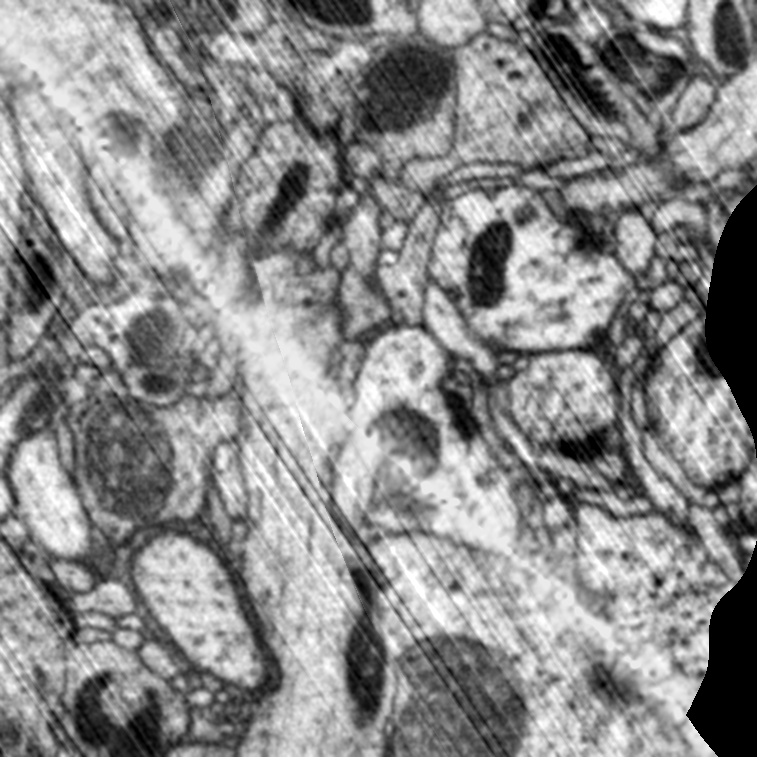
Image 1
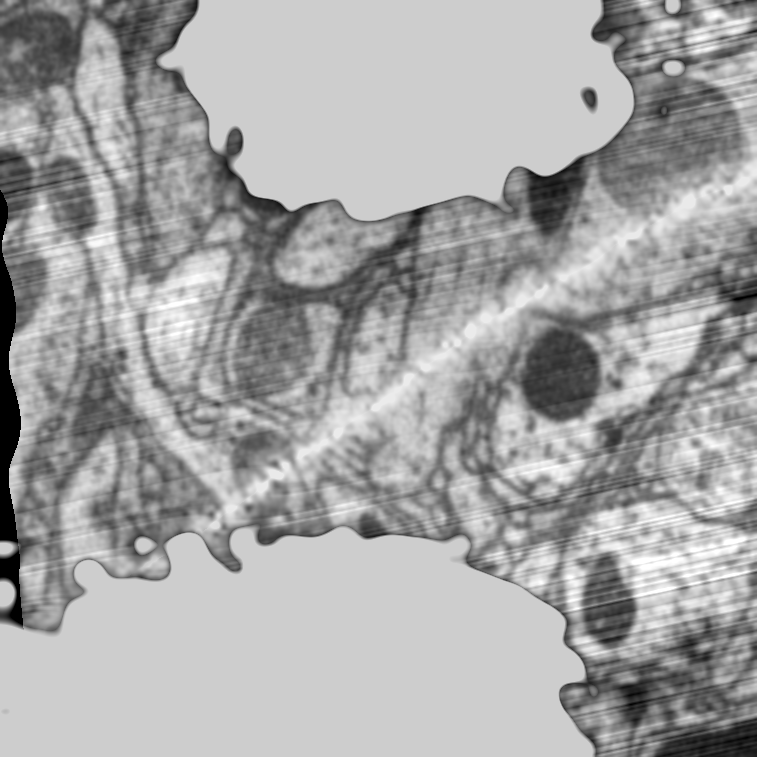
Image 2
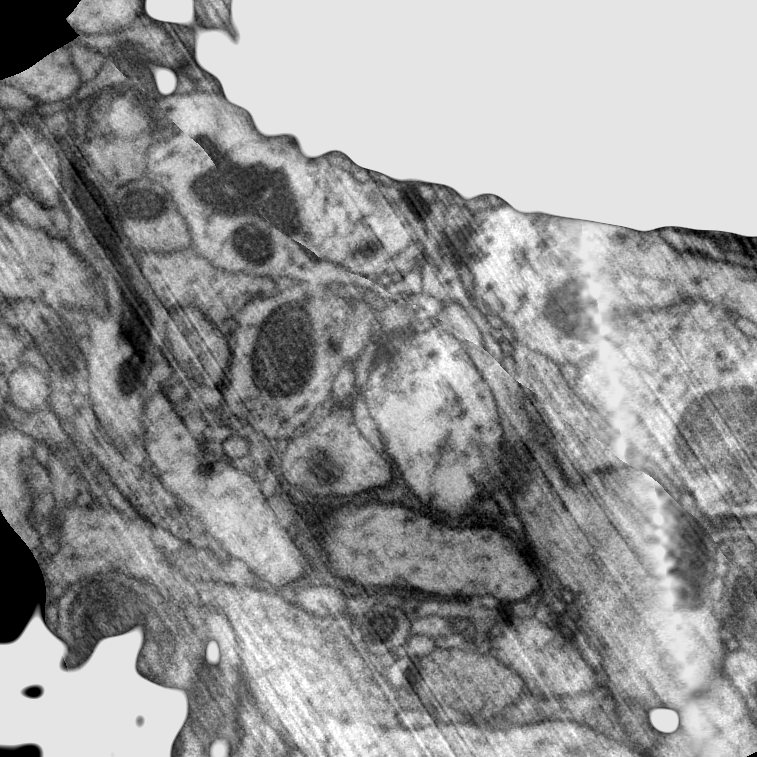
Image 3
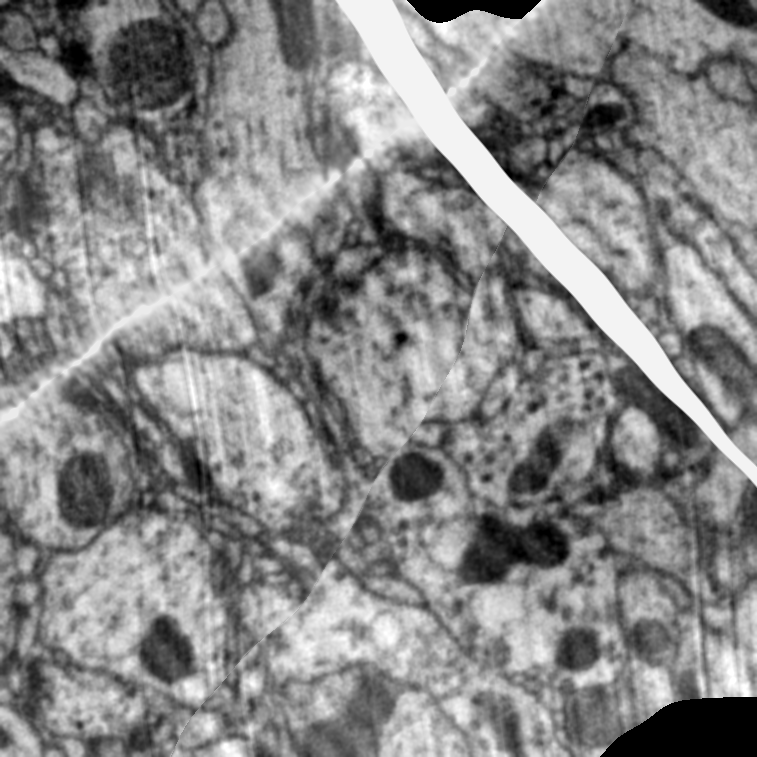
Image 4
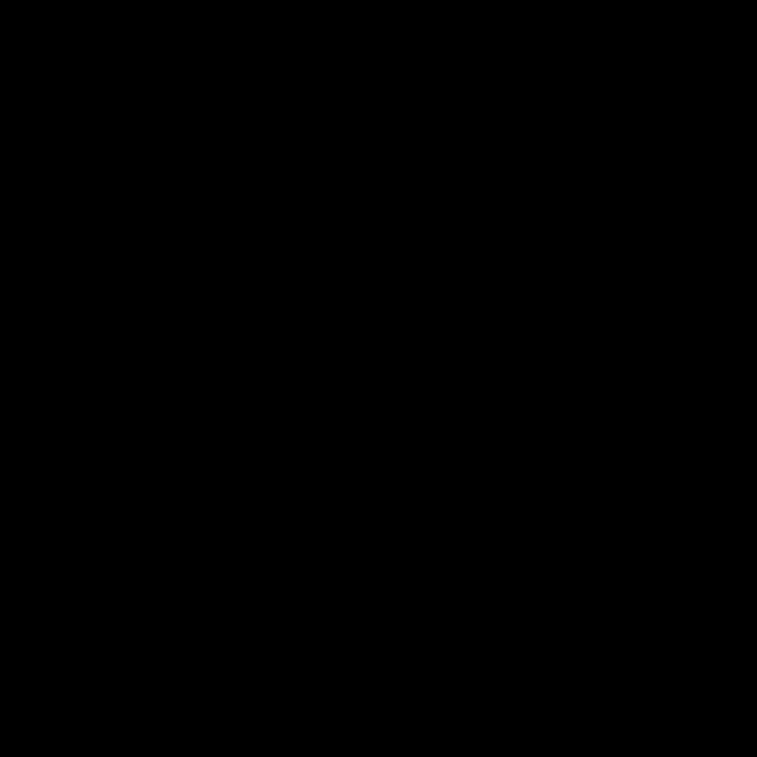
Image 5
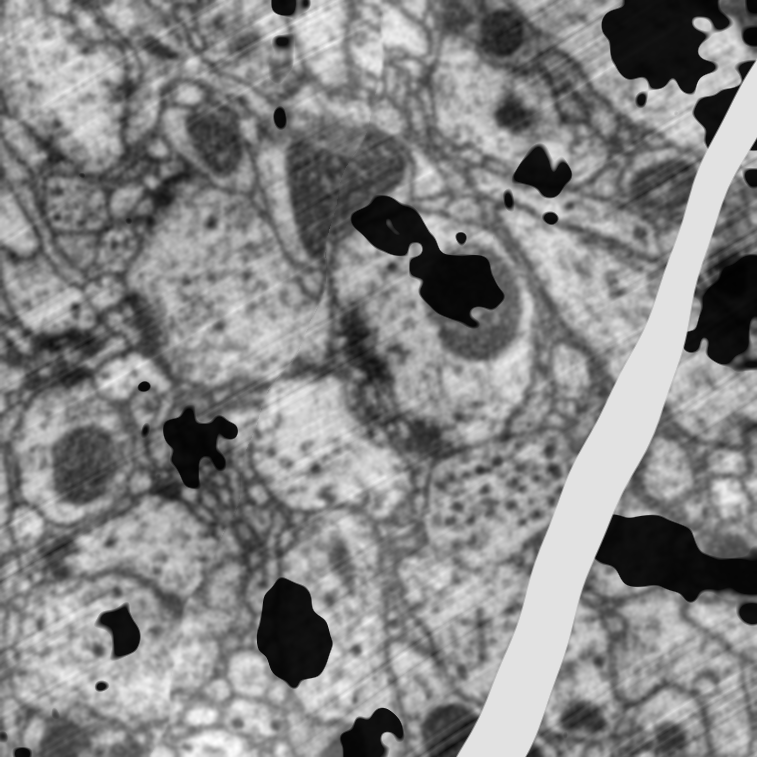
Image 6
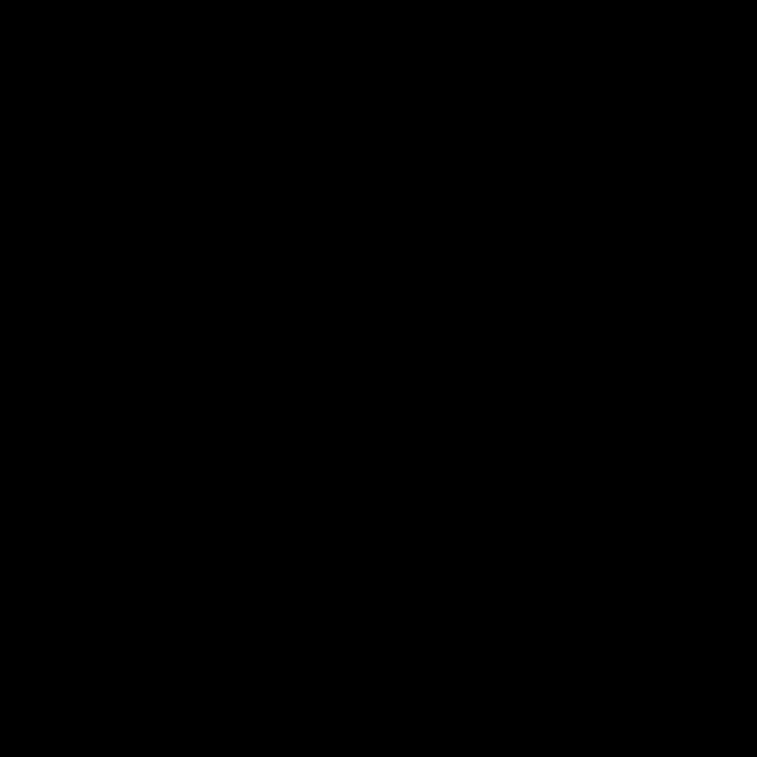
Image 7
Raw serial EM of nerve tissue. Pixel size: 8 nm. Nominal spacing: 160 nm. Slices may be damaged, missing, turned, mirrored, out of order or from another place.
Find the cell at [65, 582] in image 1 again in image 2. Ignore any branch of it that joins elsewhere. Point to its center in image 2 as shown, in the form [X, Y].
[228, 226]

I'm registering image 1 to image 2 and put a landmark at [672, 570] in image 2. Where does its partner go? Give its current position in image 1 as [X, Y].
[550, 286]

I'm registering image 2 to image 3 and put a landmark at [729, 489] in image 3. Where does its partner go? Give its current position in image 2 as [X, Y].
[639, 114]

